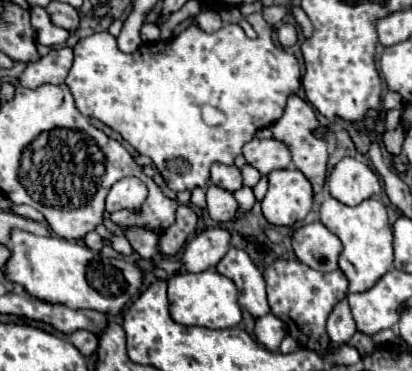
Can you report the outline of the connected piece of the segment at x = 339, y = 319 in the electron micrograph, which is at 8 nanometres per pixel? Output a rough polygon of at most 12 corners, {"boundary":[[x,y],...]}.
{"boundary":[[347,302],[335,306],[327,320],[333,344],[351,340],[357,326]]}

